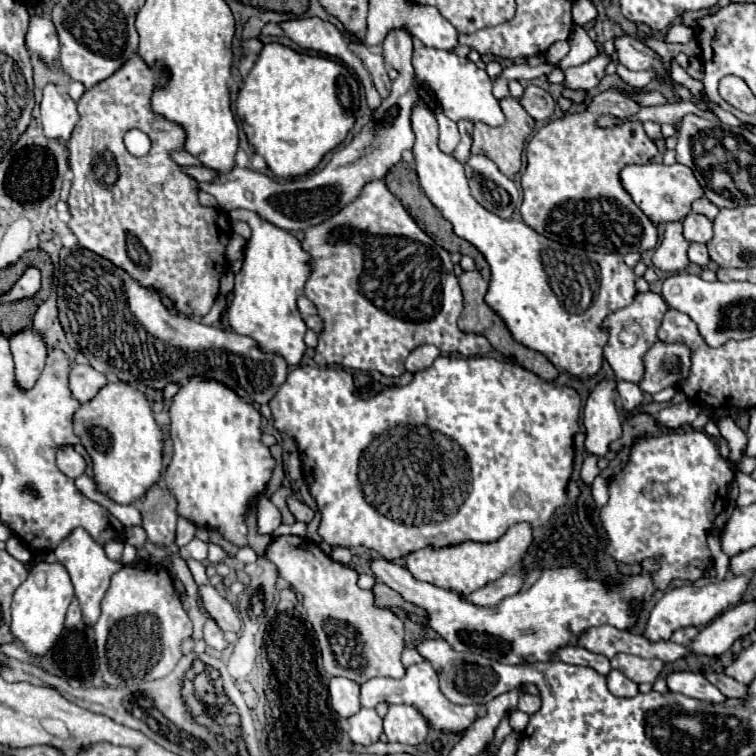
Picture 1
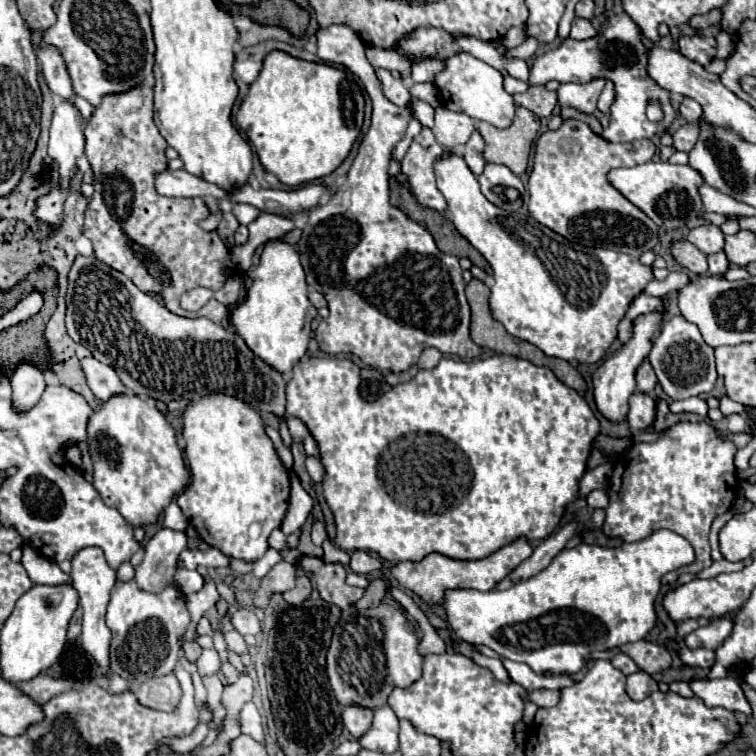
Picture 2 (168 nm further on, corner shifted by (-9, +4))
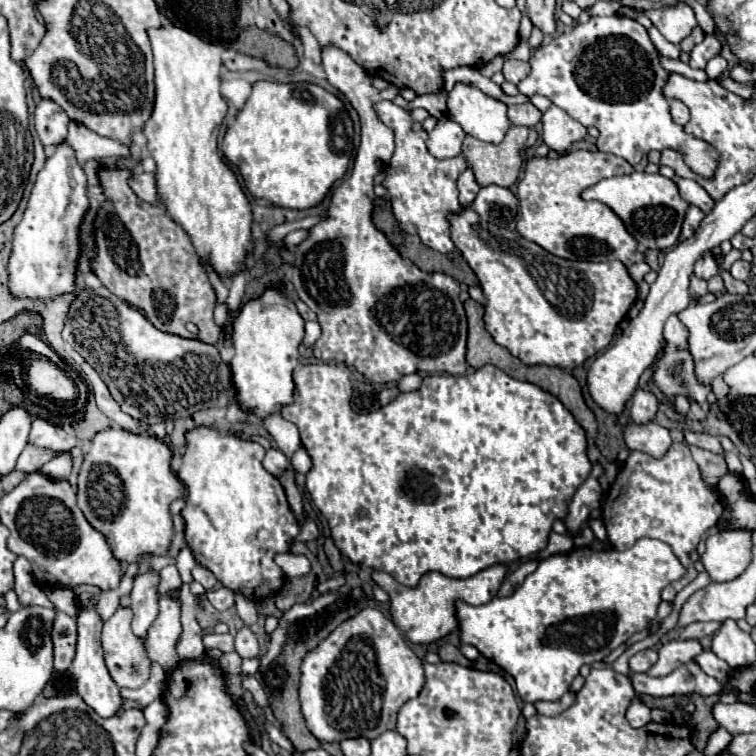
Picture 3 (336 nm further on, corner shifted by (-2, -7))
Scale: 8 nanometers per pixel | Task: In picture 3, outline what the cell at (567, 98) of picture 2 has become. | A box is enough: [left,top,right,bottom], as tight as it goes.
[543,105,587,153]

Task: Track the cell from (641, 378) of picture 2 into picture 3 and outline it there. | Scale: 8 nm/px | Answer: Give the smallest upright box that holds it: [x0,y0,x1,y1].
[629,387,659,423]

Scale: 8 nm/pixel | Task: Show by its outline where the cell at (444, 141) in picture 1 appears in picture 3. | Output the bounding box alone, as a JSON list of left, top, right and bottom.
[427,117,465,159]

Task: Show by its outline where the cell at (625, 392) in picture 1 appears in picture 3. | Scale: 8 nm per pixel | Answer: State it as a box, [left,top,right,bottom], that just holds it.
[623,421,673,457]

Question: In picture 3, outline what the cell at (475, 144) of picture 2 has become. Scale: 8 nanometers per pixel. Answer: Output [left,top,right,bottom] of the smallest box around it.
[457,165,481,205]

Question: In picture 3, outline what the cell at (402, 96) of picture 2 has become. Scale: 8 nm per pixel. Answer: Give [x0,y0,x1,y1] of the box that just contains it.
[375,101,465,253]

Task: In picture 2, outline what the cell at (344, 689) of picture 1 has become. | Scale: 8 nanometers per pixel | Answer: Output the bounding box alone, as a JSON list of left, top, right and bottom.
[342,708,372,738]

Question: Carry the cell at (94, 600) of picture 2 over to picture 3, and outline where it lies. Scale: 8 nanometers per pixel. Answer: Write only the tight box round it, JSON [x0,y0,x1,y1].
[71,599,121,717]

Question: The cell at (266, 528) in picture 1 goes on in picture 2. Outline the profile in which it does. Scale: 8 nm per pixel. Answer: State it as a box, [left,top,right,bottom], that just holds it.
[270,528,288,552]

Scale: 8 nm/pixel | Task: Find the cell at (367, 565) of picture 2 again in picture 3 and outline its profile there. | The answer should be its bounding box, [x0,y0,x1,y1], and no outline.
[371,563,507,643]

